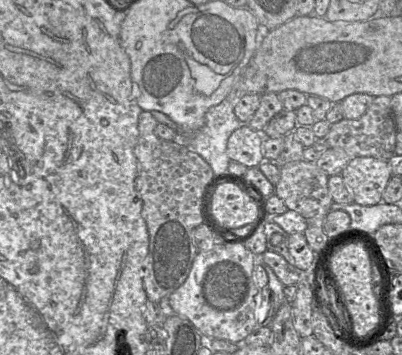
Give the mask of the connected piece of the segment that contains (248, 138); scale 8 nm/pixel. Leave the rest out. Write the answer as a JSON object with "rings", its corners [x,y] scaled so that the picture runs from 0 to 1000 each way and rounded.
{"rings":[[[602,349],[577,372],[565,400],[565,437],[585,454],[619,470],[642,470],[654,456],[657,383],[614,349]]]}

